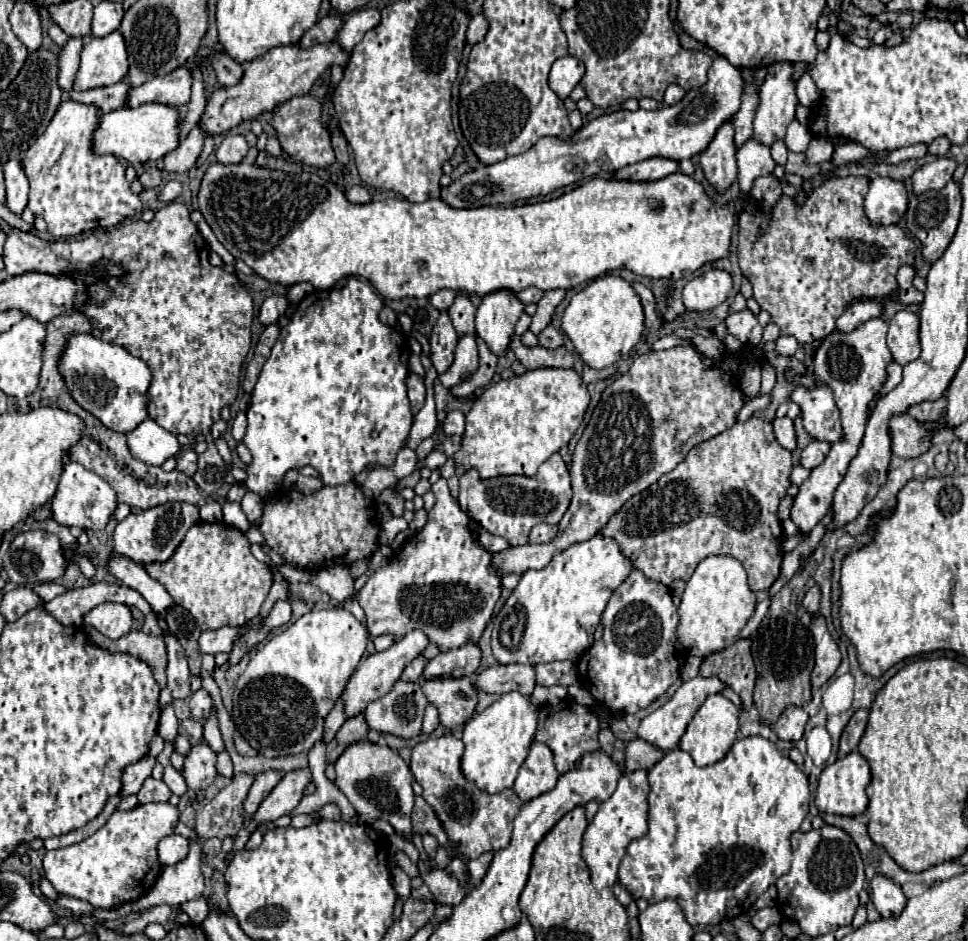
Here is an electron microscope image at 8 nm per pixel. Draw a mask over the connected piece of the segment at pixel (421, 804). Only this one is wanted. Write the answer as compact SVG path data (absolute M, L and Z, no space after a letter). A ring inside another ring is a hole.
M416 797L414 811L412 811L412 825L414 825L414 833L418 833L418 835L422 835L422 833L440 835L440 821L436 819L434 811L422 797Z

